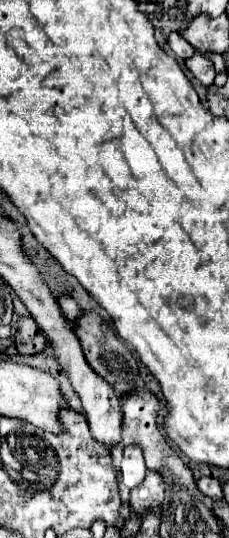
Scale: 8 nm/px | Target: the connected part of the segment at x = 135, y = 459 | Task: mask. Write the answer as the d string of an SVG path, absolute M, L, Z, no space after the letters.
M126 446L122 458L122 484L132 490L144 482L144 476L146 476L146 466L140 446Z

